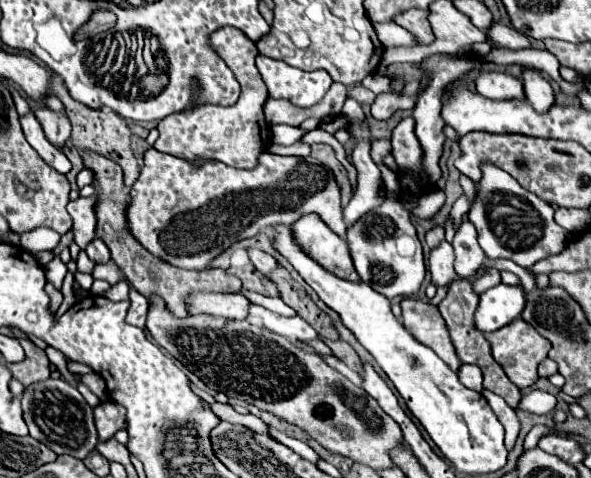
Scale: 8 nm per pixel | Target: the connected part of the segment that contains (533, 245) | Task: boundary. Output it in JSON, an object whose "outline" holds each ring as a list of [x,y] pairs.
{"outline":[[[481,165],[481,181],[475,183],[477,195],[469,209],[469,221],[475,225],[479,245],[489,259],[511,259],[517,265],[529,269],[537,261],[561,253],[571,239],[571,233],[555,223],[553,207],[541,201],[535,193],[523,189],[509,173],[497,169],[497,165]]]}

